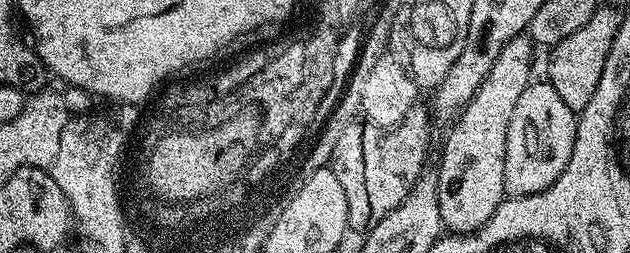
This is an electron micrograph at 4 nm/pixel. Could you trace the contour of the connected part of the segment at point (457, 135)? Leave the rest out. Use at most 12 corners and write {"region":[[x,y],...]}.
{"region":[[512,38],[436,165],[443,229],[474,232],[506,196],[506,131],[531,83]]}

